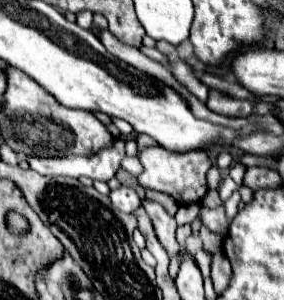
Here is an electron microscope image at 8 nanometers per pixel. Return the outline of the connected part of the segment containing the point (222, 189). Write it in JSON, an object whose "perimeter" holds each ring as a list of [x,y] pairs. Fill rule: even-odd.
{"perimeter":[[[225,177],[223,183],[219,185],[219,197],[221,197],[221,201],[227,201],[231,197],[231,193],[237,191],[237,189],[239,189],[239,185],[231,177]]]}

